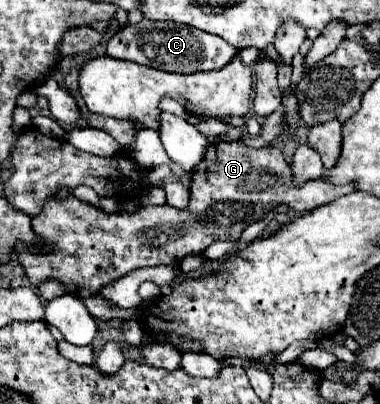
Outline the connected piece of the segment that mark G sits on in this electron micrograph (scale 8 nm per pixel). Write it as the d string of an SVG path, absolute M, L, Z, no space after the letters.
M220 141L212 143L208 151L204 153L204 159L200 161L200 167L192 169L192 181L190 181L190 203L186 209L176 209L170 205L146 205L138 209L134 215L130 213L104 213L102 209L96 209L74 195L68 195L66 199L48 197L42 205L42 211L34 217L32 229L42 239L48 239L54 243L52 253L46 255L34 255L28 253L24 245L18 245L18 263L24 267L26 277L34 287L38 287L42 281L56 279L60 281L72 295L78 299L96 295L104 283L110 283L112 279L118 279L120 275L126 275L128 271L140 269L140 267L156 267L156 265L168 265L174 267L176 261L180 261L186 255L198 255L204 253L214 241L238 241L242 231L248 227L250 217L260 221L266 213L270 213L276 205L288 205L294 211L312 211L324 203L330 203L332 199L338 199L346 193L356 191L352 183L348 185L332 185L324 177L316 179L312 183L304 183L304 187L292 187L292 171L290 165L284 161L284 155L280 149L268 145L262 149L252 149L238 141Z

